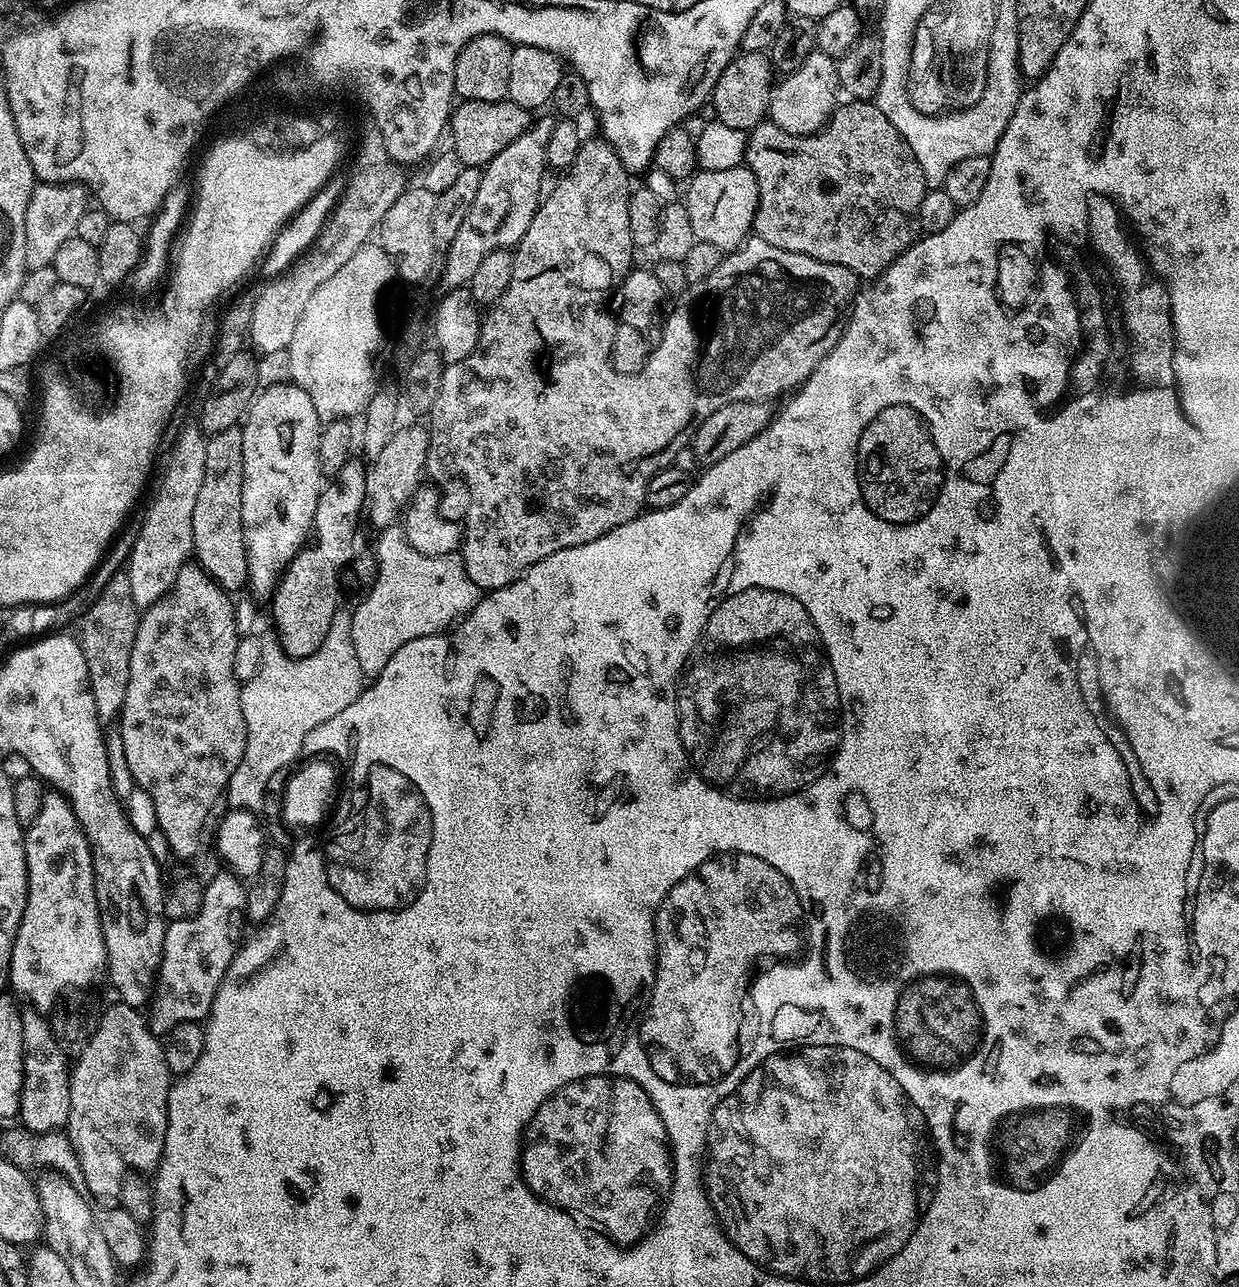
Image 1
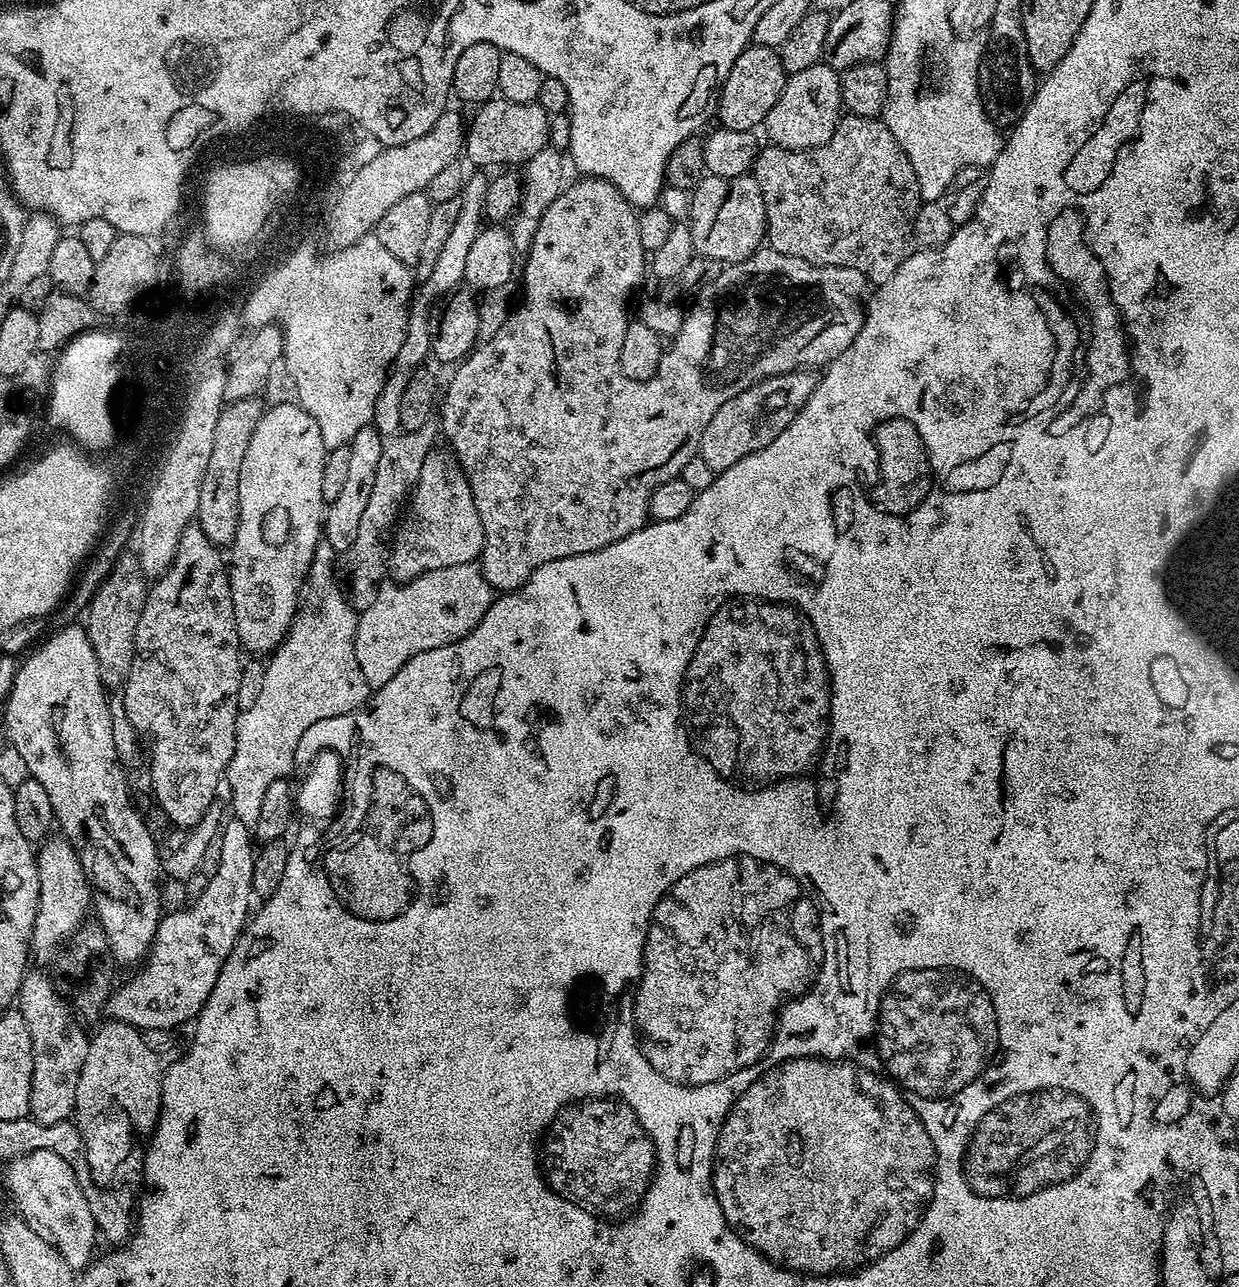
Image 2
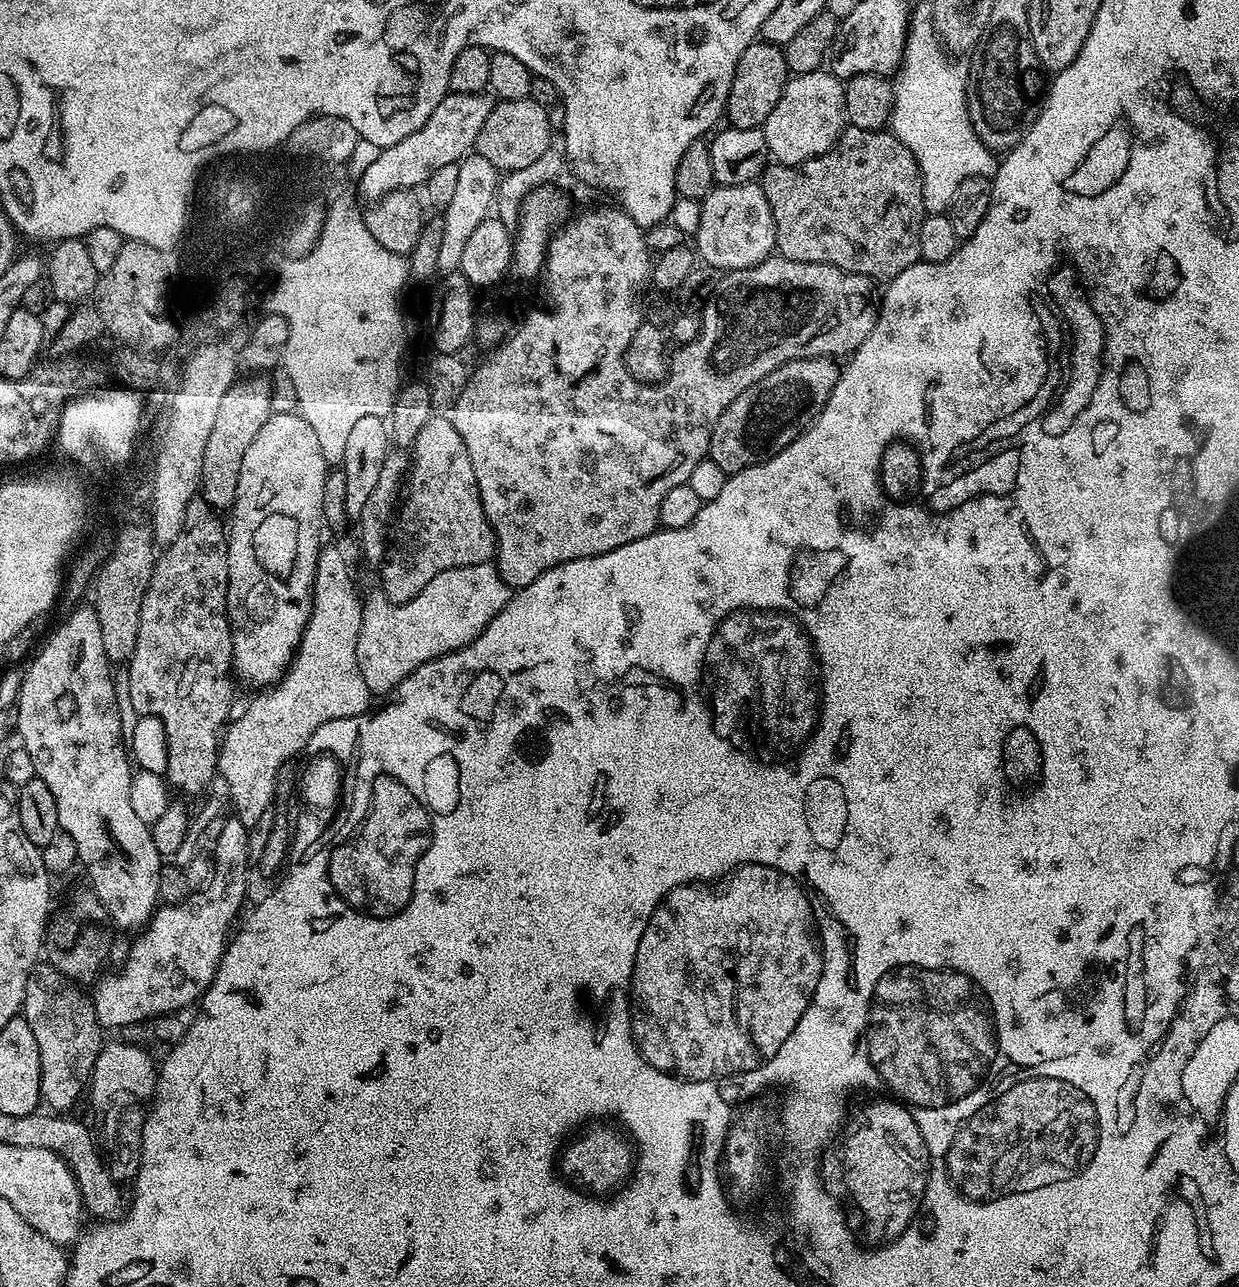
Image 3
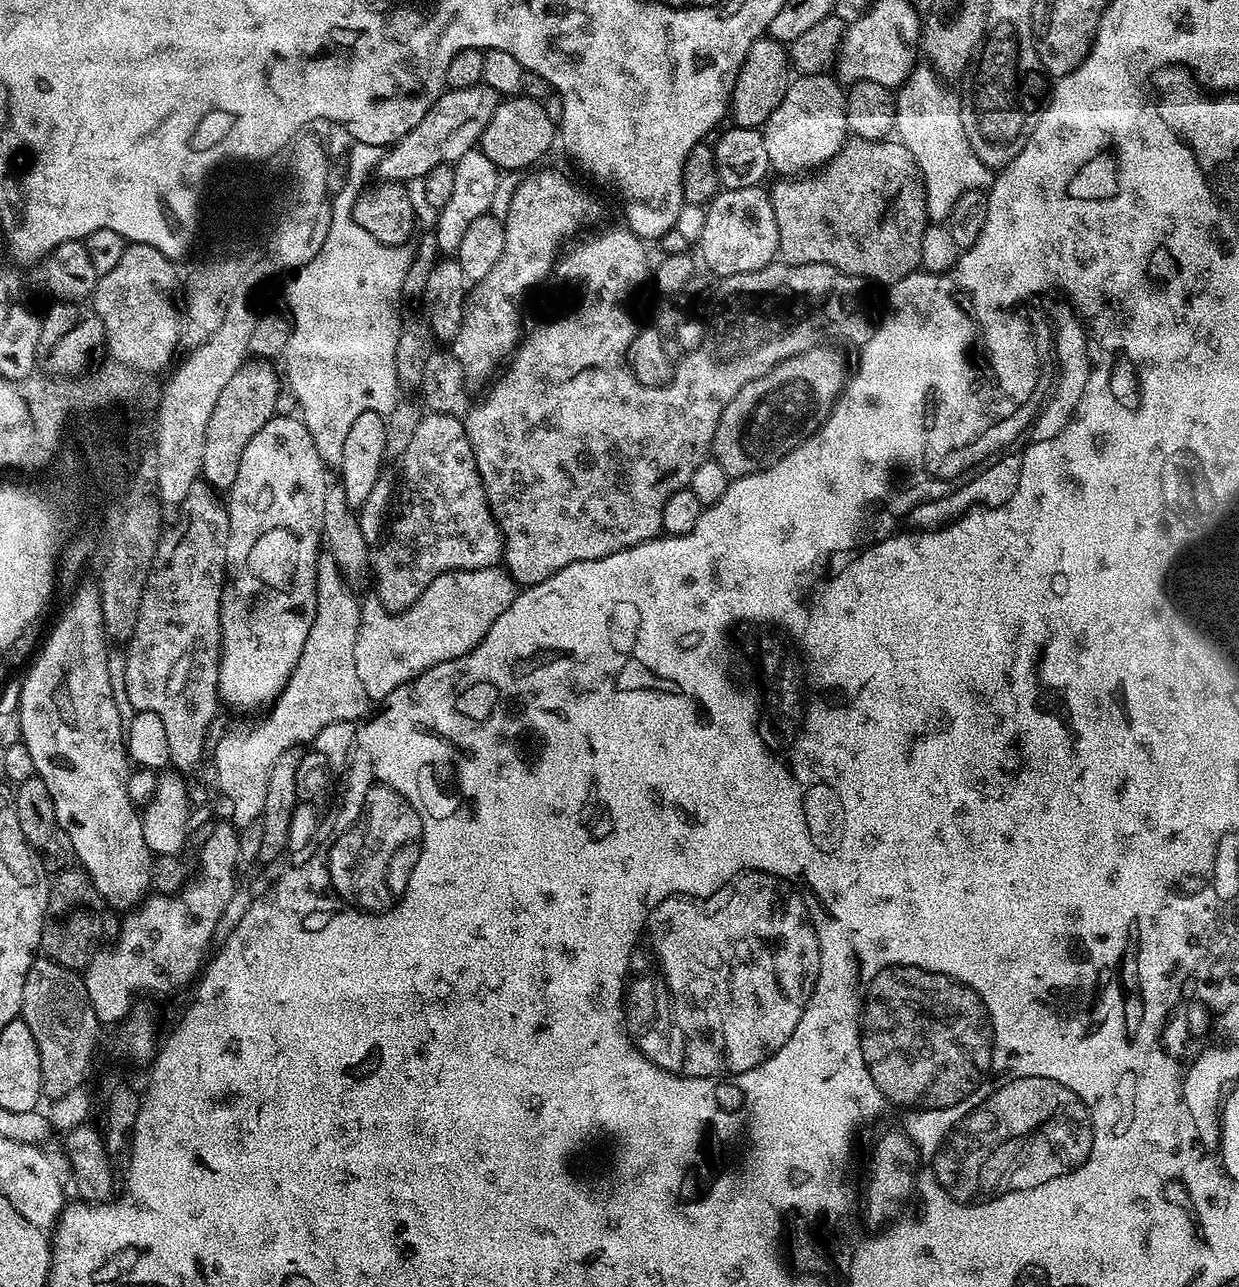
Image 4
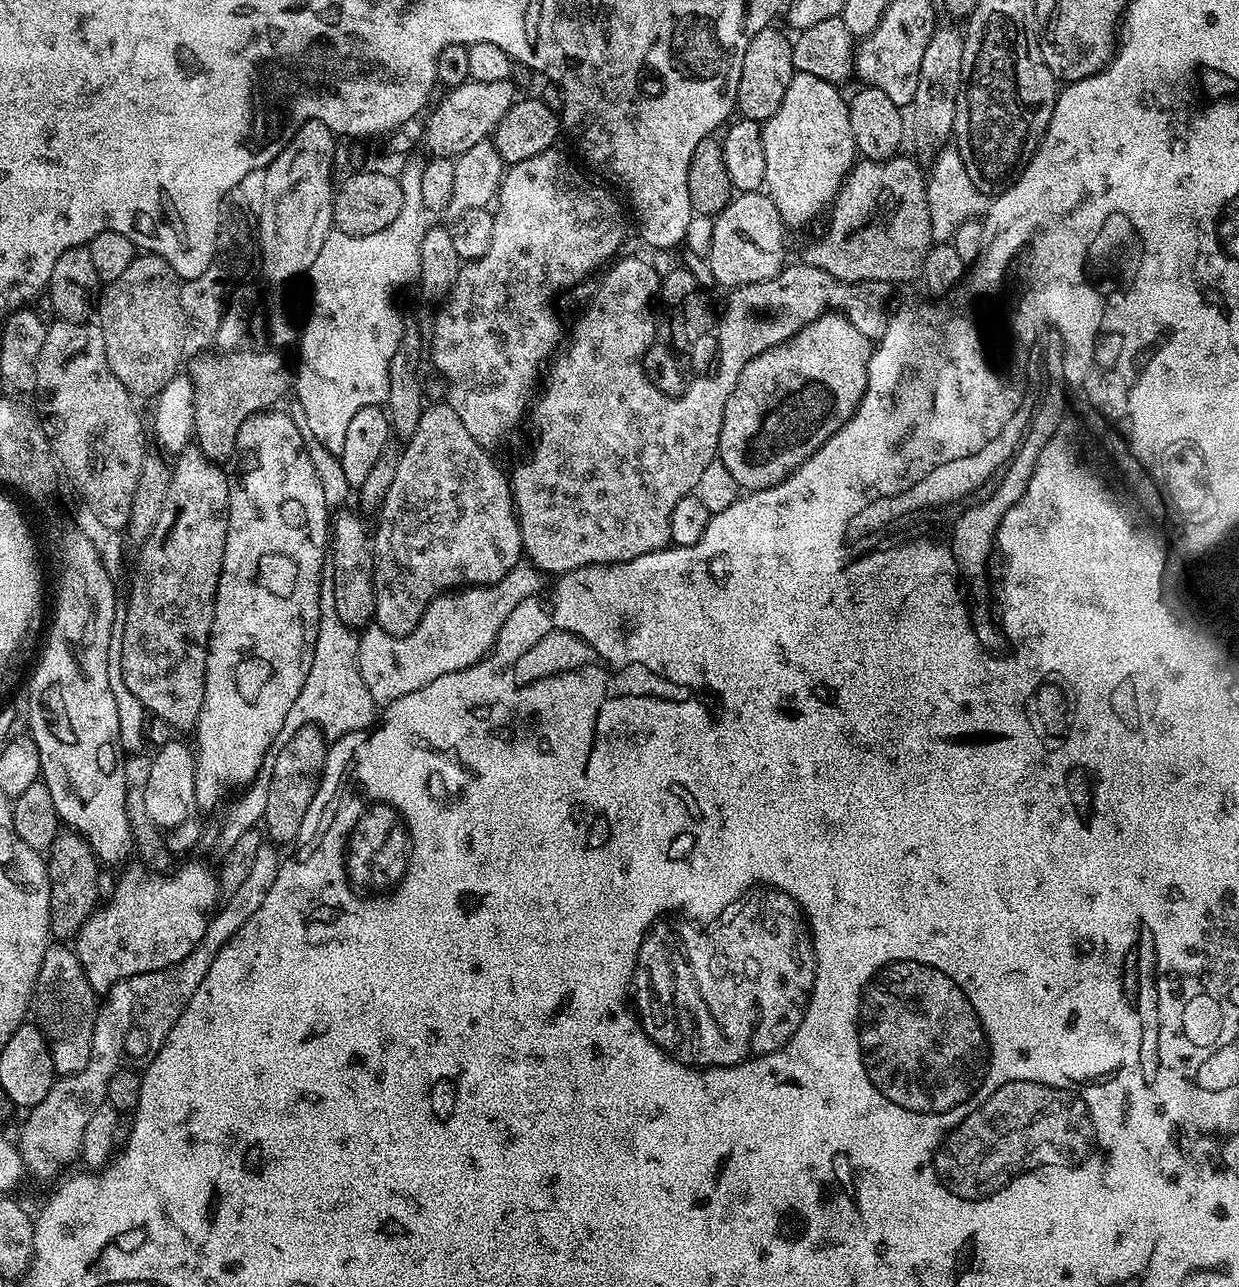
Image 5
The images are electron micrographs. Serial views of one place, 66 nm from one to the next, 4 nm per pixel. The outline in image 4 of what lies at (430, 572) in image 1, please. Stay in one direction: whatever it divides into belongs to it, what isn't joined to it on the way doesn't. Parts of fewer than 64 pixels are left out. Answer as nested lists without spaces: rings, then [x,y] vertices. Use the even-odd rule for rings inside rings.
[[[503,567],[483,568],[482,570],[466,570],[465,572],[447,572],[426,590],[404,612],[389,614],[384,611],[379,600],[369,598],[360,604],[360,625],[358,626],[358,638],[354,642],[354,666],[358,669],[357,678],[366,689],[369,701],[383,702],[398,686],[409,684],[415,676],[421,676],[426,670],[430,670],[442,663],[451,660],[461,660],[468,652],[475,650],[486,638],[490,626],[498,622],[498,616],[510,602],[514,602],[518,584],[516,580]]]

